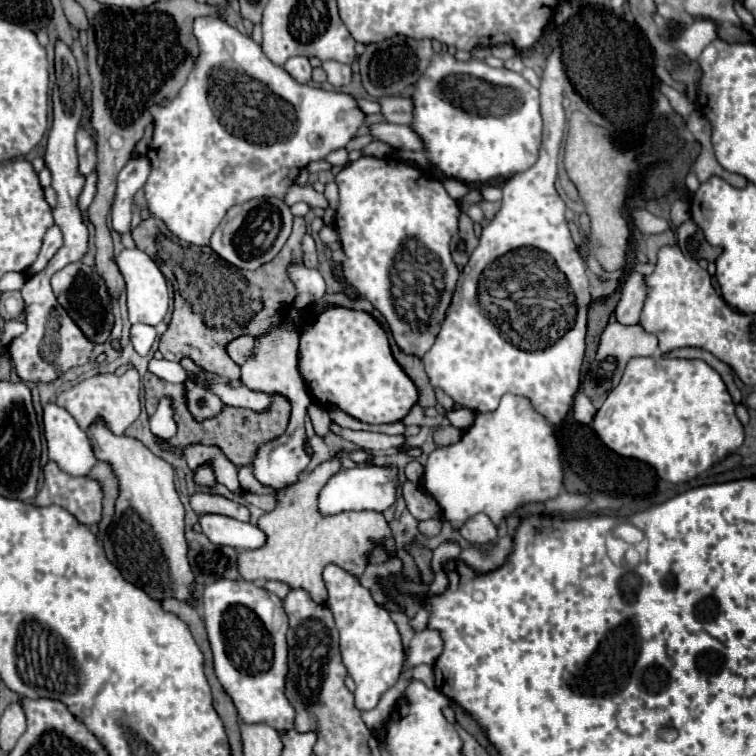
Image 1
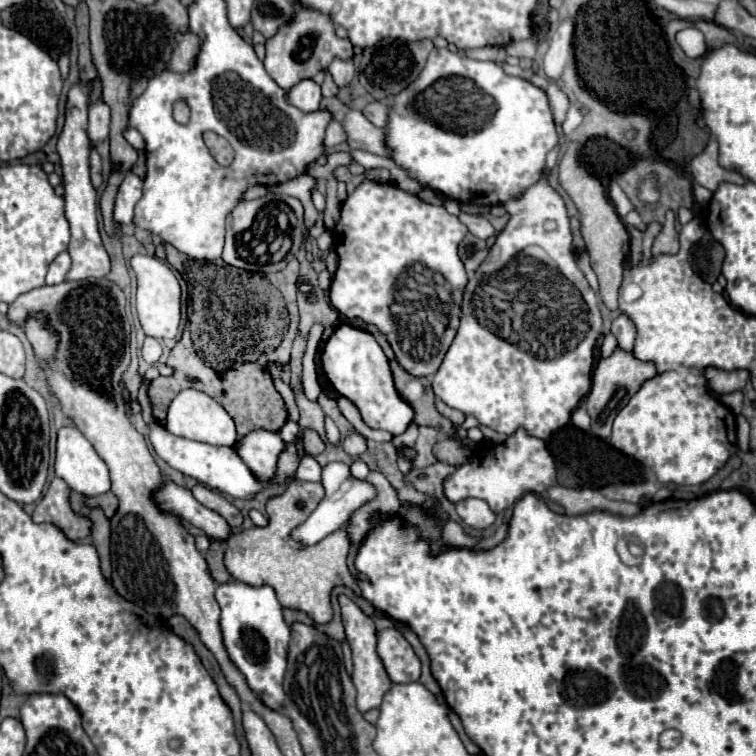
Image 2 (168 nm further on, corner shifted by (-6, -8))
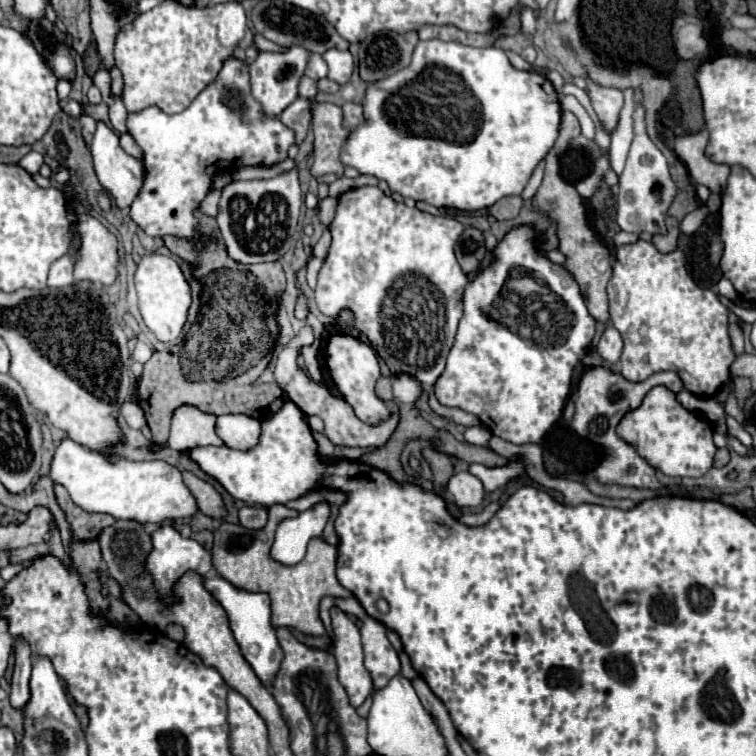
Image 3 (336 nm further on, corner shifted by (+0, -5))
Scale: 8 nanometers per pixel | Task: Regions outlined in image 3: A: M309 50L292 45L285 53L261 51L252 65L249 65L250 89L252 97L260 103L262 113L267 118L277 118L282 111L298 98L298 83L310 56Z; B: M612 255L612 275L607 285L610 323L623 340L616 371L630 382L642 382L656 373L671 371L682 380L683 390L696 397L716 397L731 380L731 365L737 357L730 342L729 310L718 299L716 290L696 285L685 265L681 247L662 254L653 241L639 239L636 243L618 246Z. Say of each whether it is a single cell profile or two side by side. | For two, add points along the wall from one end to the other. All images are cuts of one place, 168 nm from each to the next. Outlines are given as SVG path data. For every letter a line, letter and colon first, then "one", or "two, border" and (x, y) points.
A: one
B: one

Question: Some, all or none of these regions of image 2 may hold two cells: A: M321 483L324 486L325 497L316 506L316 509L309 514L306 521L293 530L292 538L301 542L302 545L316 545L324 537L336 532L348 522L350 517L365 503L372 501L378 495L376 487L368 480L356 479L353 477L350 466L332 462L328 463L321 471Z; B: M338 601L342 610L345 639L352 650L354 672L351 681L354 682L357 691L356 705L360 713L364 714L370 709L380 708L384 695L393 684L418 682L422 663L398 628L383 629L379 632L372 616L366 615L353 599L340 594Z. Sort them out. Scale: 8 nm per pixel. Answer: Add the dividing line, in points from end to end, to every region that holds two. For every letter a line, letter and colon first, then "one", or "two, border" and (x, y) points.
A: one
B: two, border (379, 632), (377, 634), (376, 652), (392, 684)

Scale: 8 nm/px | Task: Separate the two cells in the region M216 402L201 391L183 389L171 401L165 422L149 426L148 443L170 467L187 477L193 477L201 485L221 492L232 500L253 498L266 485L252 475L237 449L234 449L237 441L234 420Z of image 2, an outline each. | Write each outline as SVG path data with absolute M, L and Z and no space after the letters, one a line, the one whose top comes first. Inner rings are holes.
M191 388L183 389L171 401L166 420L162 423L163 429L166 429L172 435L185 437L185 439L191 439L191 441L217 447L232 447L237 441L234 420L224 410L224 407L216 402L201 391Z
M154 423L149 426L149 440L148 443L153 450L165 463L170 467L180 471L187 477L193 477L201 485L221 492L221 494L234 498L253 498L255 494L259 493L264 487L261 481L258 481L252 475L250 469L242 461L234 447L217 447L214 445L207 445L207 443L200 443L198 441L191 441L185 437L178 437L172 435L163 429L162 423Z

